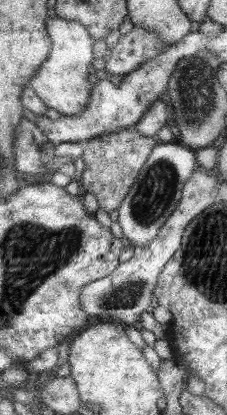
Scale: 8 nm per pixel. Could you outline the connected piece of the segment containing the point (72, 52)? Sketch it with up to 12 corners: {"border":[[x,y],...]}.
{"border":[[47,18],[51,55],[30,85],[48,108],[77,115],[89,102],[93,38]]}

